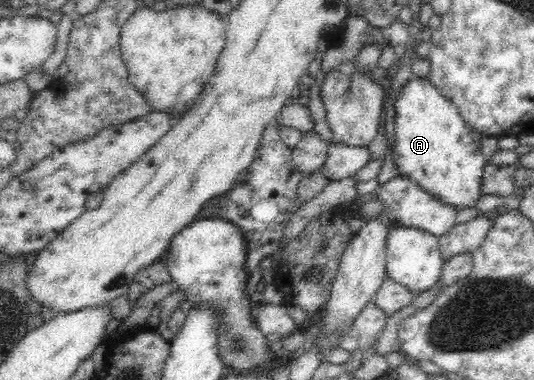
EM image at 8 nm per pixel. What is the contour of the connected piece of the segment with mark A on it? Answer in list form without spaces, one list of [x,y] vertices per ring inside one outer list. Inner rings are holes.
[[[415,75],[399,86],[395,99],[395,142],[392,146],[396,170],[403,177],[415,181],[431,195],[452,204],[457,208],[474,206],[475,200],[482,195],[480,190],[483,168],[487,160],[481,153],[481,140],[485,136],[473,131],[463,120],[457,106],[433,86],[427,77]]]

